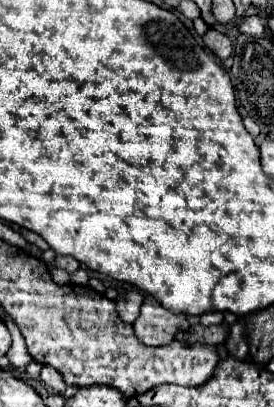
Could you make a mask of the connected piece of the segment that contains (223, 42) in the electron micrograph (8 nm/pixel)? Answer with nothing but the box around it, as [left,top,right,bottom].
[203,28,233,60]

